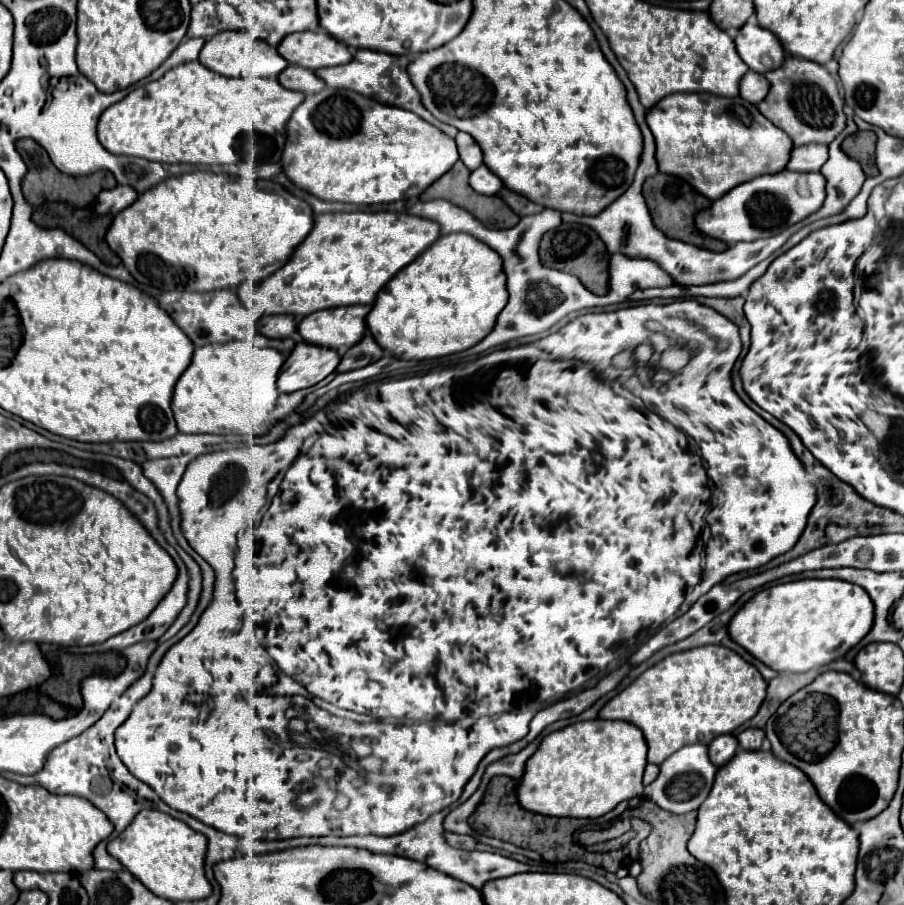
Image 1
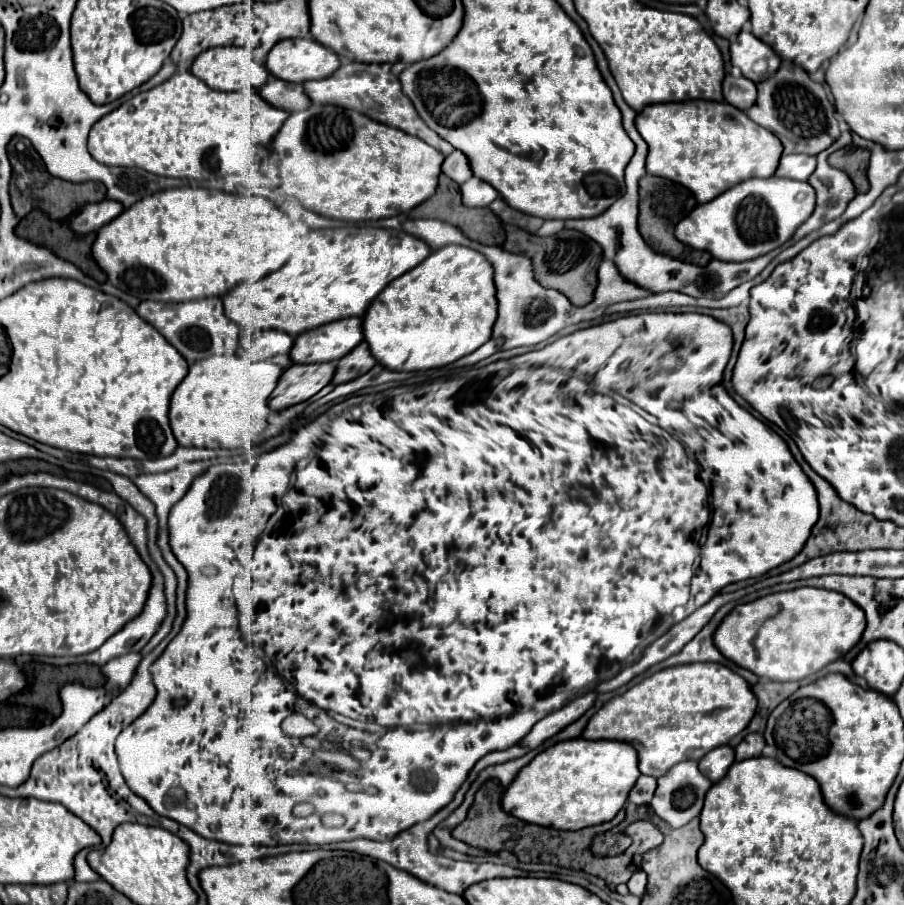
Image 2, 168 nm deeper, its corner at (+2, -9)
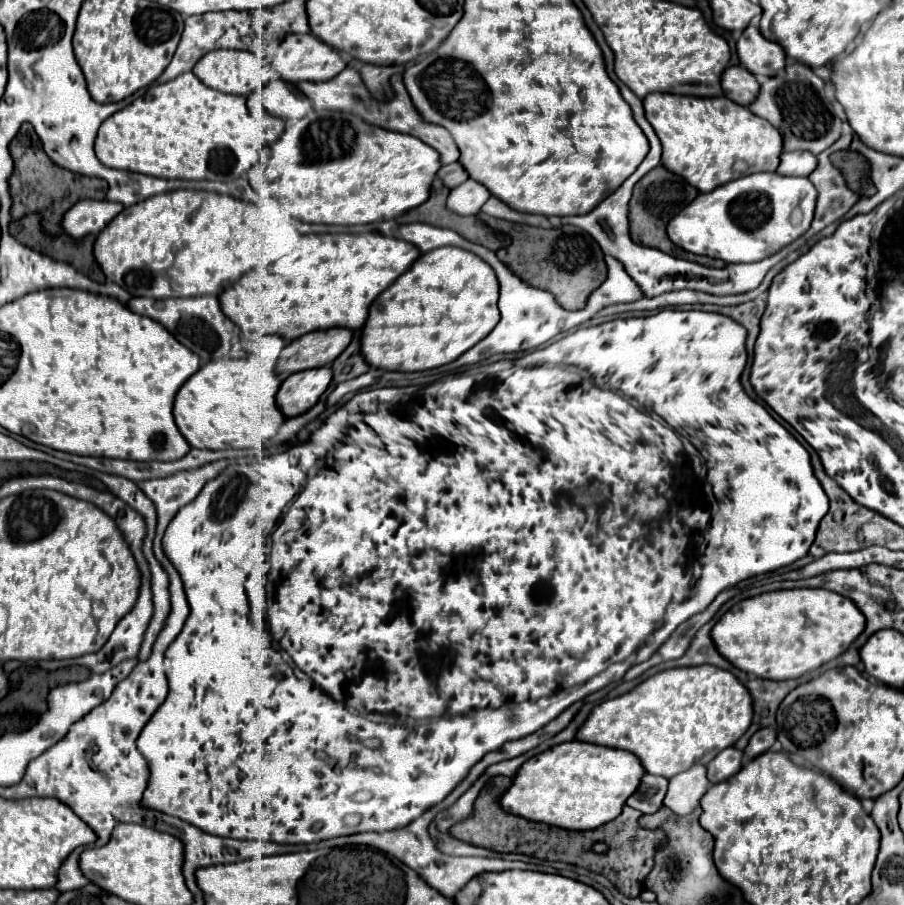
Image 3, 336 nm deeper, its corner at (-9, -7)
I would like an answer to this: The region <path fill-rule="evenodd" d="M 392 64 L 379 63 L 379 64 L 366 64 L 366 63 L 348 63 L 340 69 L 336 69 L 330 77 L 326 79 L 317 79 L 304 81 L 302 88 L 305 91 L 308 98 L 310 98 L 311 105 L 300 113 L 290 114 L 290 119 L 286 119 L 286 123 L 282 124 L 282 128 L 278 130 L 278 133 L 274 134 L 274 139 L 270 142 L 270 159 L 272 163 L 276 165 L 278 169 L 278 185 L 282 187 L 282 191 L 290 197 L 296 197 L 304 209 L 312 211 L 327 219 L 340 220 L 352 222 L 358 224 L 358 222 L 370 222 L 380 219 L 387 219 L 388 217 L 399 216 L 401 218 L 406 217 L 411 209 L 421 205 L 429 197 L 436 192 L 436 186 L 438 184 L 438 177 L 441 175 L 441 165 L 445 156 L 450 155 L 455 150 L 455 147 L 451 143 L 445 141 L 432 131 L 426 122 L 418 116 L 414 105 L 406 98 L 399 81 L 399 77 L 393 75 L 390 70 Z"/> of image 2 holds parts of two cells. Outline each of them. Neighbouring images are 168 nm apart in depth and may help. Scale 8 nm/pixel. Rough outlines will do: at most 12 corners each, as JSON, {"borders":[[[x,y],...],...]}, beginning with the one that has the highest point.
{"borders":[[[348,63],[304,81],[311,104],[358,111],[448,156],[392,64]],[[351,109],[290,114],[269,149],[307,211],[406,217],[440,151]]]}

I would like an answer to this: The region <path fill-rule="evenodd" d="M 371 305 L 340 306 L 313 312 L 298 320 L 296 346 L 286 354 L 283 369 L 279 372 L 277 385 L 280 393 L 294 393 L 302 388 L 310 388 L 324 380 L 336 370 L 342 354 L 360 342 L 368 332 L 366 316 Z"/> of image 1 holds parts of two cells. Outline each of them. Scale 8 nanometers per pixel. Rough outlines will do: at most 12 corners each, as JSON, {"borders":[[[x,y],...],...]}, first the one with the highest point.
{"borders":[[[371,305],[313,312],[297,336],[343,354],[368,332]],[[298,338],[286,354],[280,393],[310,388],[336,370],[342,354]]]}

